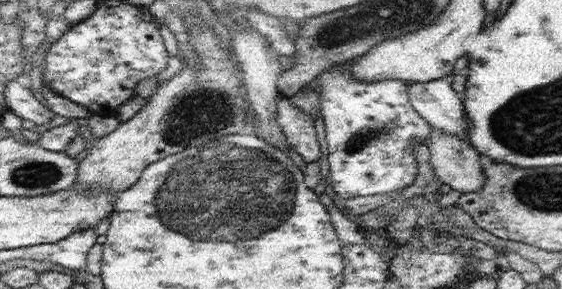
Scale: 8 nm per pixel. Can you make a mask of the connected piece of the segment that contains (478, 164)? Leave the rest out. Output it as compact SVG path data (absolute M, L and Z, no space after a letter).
M432 128L425 144L431 153L430 165L442 184L449 184L452 190L461 193L475 192L482 187L484 158L469 142Z

